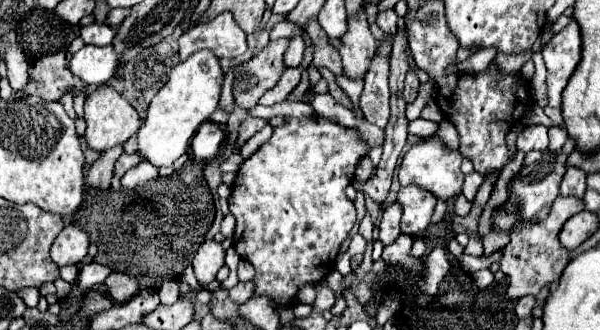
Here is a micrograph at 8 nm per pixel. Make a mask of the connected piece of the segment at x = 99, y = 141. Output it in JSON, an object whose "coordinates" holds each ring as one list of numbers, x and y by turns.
{"coordinates":[[107,84,91,88,91,92,87,94,85,120,87,120,85,140,87,140,89,148,93,148,97,152,105,152,105,150,109,150,109,148,113,148,117,144,123,144,127,138,137,134,137,130,141,128,141,118,137,116,135,108,119,92,115,92]]}

